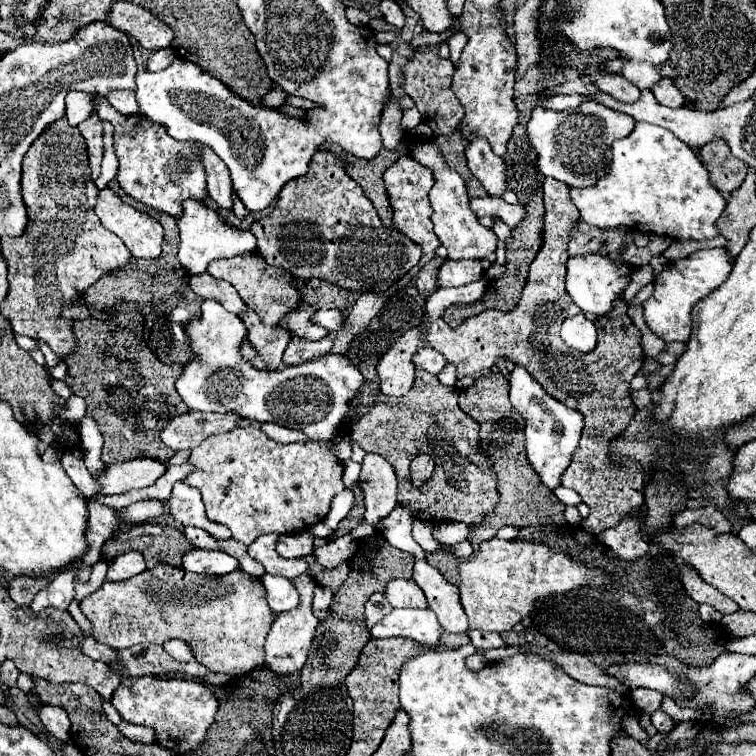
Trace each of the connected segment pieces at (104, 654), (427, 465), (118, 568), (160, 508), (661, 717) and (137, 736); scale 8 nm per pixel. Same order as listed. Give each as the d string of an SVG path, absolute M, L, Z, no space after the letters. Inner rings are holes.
M85 636L85 642L83 642L81 650L83 650L89 658L93 658L93 660L103 660L105 664L111 664L111 662L115 662L115 658L117 658L117 652L113 652L109 646L99 644L99 642L97 642L95 638L91 638L91 636Z
M428 454L420 455L411 462L410 473L415 487L421 487L432 476L436 464Z
M127 552L119 558L113 558L109 562L107 580L127 580L139 572L143 572L147 566L143 562L143 556L139 552Z
M139 500L125 508L117 510L117 518L121 524L141 524L147 520L157 520L165 512L165 502L161 500Z
M657 710L657 712L651 714L651 722L653 722L653 726L657 728L659 734L669 734L673 730L673 726L675 726L675 722L671 720L671 716L667 716L661 710Z
M119 724L119 730L123 736L127 736L133 742L141 742L141 744L153 744L155 742L155 732L151 732L149 726L137 726L137 724Z

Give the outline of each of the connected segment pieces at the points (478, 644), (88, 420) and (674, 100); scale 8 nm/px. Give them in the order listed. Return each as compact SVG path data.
M469 630L467 632L469 638L471 638L471 644L477 648L477 650L491 650L491 648L503 648L507 646L507 642L501 638L501 634L495 634L495 632L479 632L479 630Z
M85 416L79 422L79 440L81 440L81 450L85 454L85 464L89 466L89 472L91 474L101 472L103 470L103 462L101 462L103 436L99 432L99 424L91 416Z
M663 76L663 80L657 82L651 88L651 92L655 94L655 98L657 98L659 104L665 104L669 108L681 108L683 106L683 94L675 88L673 80L667 78L667 76Z

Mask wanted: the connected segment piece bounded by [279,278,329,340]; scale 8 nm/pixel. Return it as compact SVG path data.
M295 278L295 286L299 288L299 300L301 306L297 310L293 310L289 316L285 316L283 321L279 324L287 329L293 336L301 337L311 340L321 340L325 338L329 332L323 330L321 326L315 326L313 320L313 312L317 312L309 302L307 302L307 286L305 280Z

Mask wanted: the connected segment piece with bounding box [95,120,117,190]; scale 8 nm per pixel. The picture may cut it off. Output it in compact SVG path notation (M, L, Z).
M103 122L103 130L105 130L105 154L103 154L103 162L101 162L101 174L95 180L97 188L105 188L115 176L117 176L117 156L113 152L113 126L111 122Z

